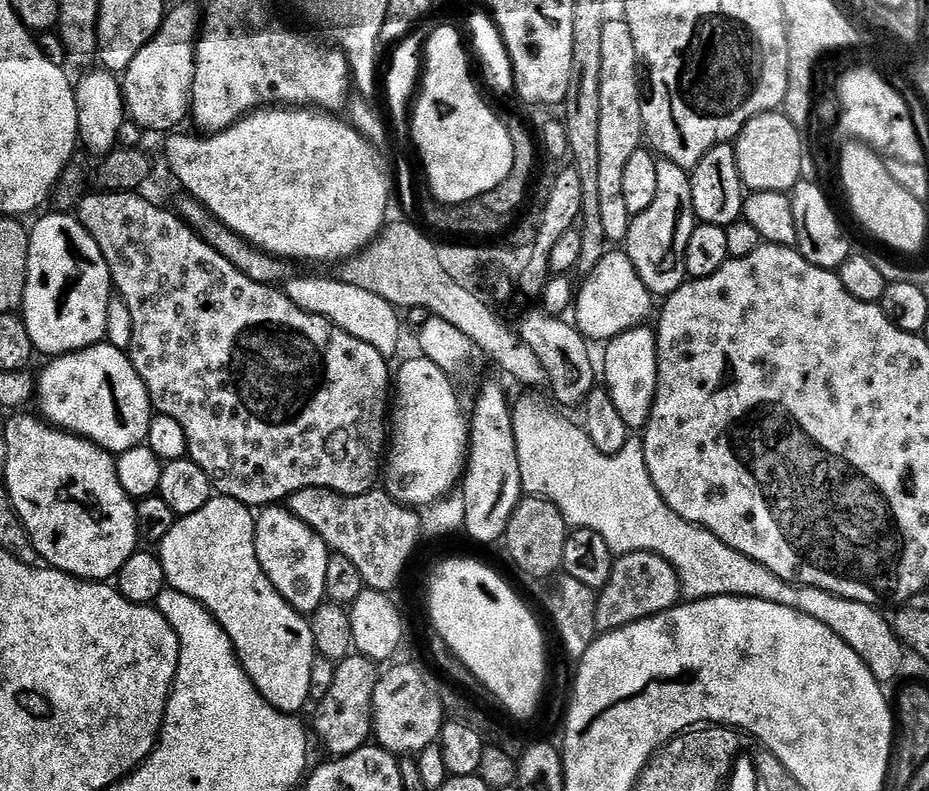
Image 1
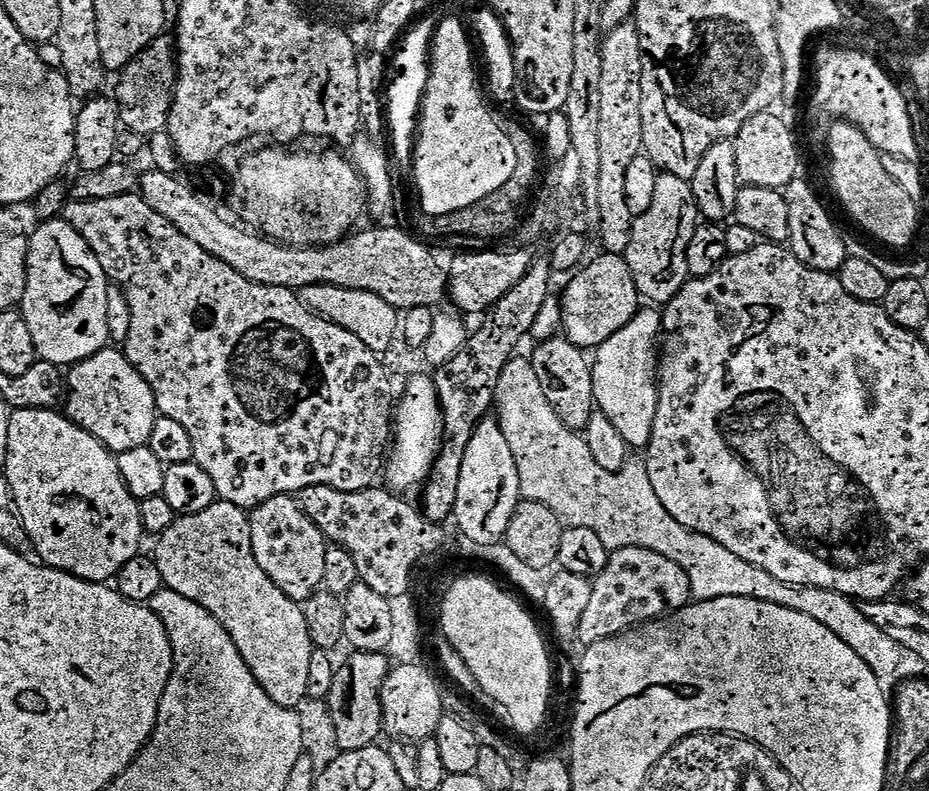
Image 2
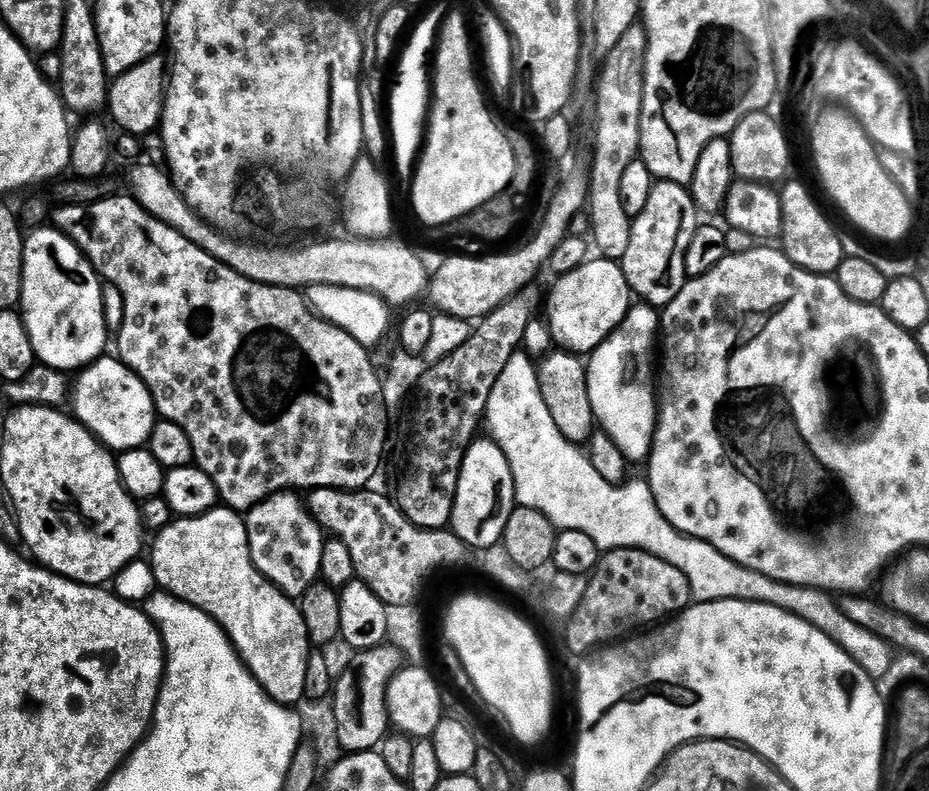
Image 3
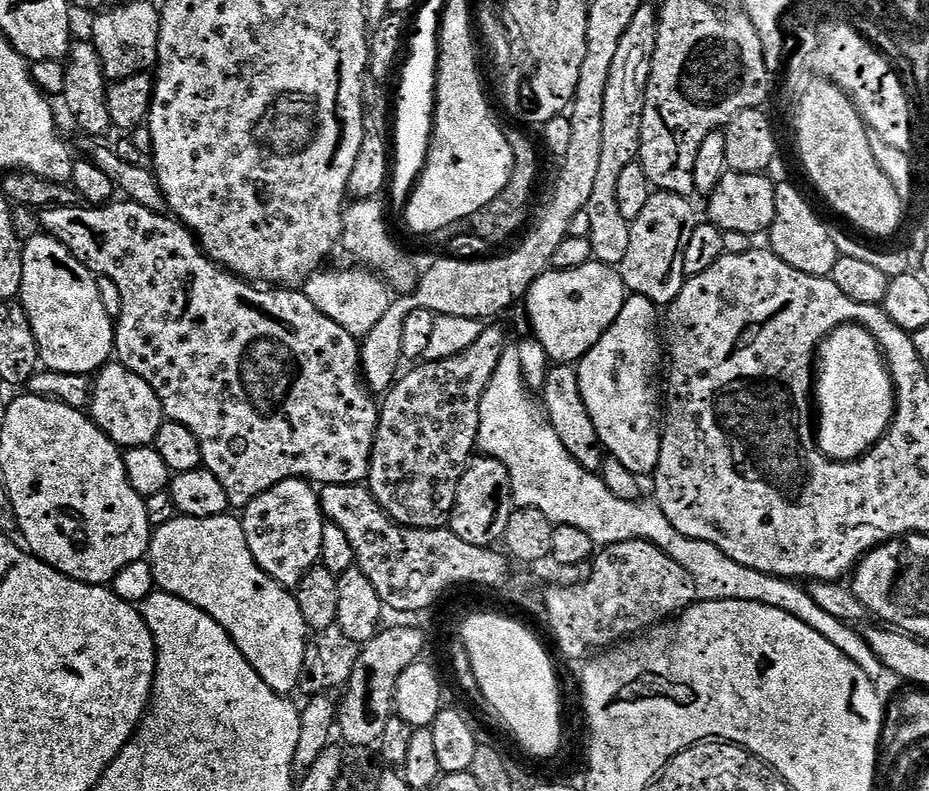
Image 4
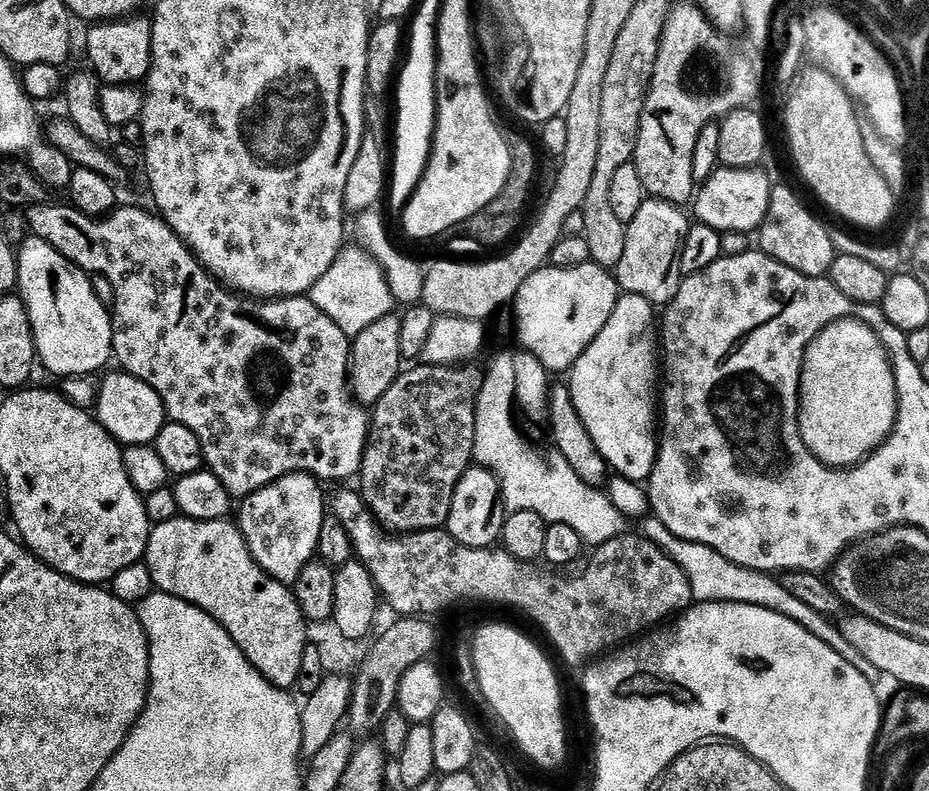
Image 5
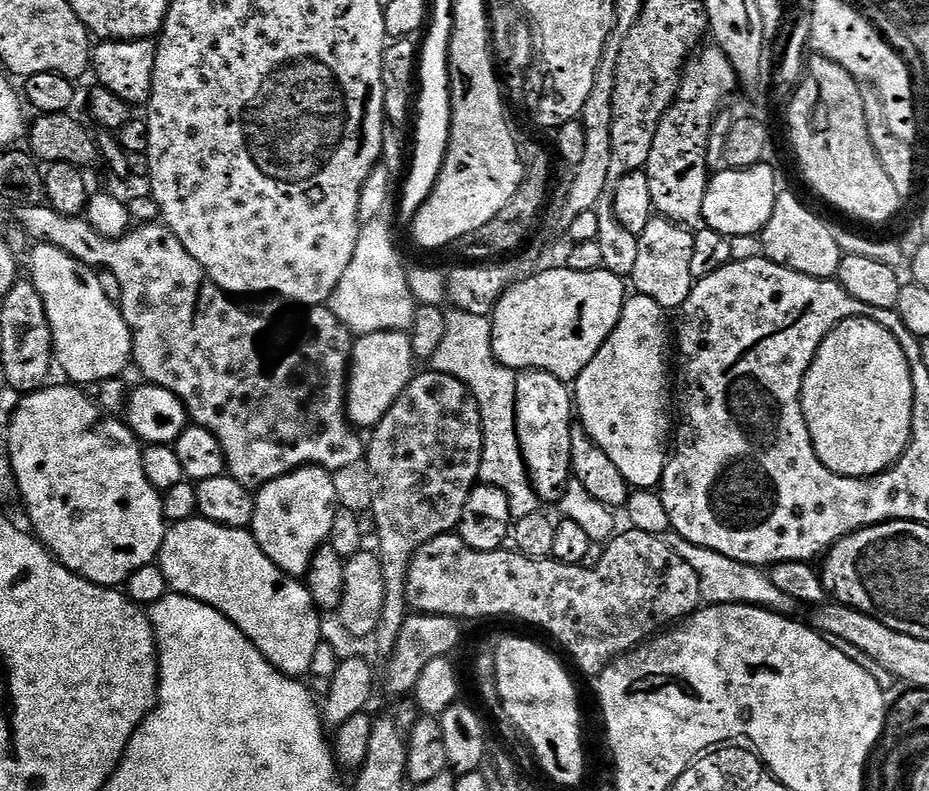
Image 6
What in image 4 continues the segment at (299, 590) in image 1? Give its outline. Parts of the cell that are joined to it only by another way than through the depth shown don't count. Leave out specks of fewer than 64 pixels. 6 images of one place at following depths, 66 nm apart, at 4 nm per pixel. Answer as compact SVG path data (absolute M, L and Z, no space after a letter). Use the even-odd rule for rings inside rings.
M287 480L248 501L242 512L244 533L256 565L285 588L295 589L317 567L325 549L326 517L317 489L307 480Z

